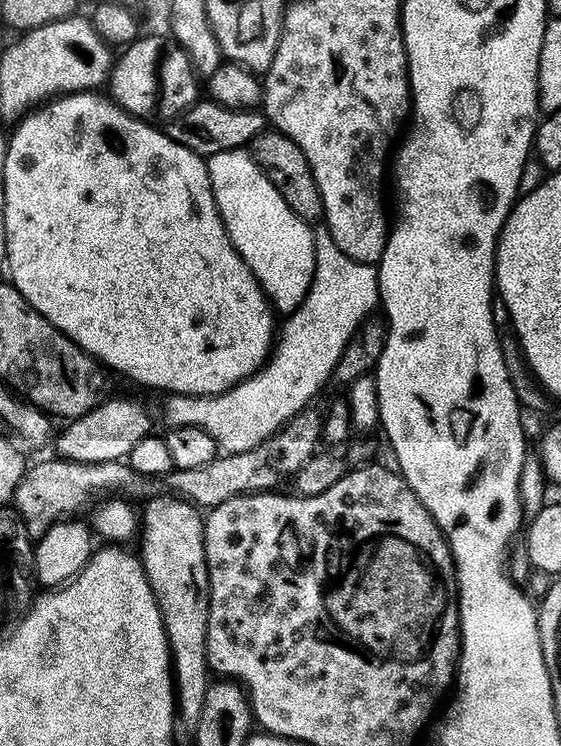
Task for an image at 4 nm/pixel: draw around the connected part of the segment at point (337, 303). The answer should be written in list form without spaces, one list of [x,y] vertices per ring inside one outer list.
[[[320,226],[315,229],[312,233],[314,238],[314,250],[316,251],[316,257],[314,258],[314,278],[310,282],[310,290],[306,294],[306,298],[302,298],[302,302],[294,309],[293,312],[287,317],[288,320],[284,325],[279,325],[278,335],[274,340],[274,347],[268,357],[265,360],[263,366],[257,368],[256,373],[253,376],[246,376],[240,383],[233,386],[233,388],[228,388],[225,392],[219,392],[213,396],[187,396],[186,394],[175,394],[171,398],[165,399],[168,400],[164,404],[164,416],[171,424],[171,427],[177,428],[178,426],[198,426],[202,430],[206,430],[206,434],[210,434],[210,438],[214,438],[217,449],[221,453],[232,453],[232,454],[242,454],[243,451],[254,450],[259,444],[266,443],[267,440],[275,435],[285,423],[292,416],[297,415],[300,411],[309,407],[313,403],[312,400],[316,395],[322,392],[322,389],[325,387],[327,381],[331,378],[332,372],[334,372],[335,367],[338,366],[340,359],[344,355],[346,346],[352,339],[356,338],[356,334],[361,328],[361,325],[369,319],[373,314],[372,311],[377,311],[378,305],[380,303],[380,277],[378,275],[377,269],[371,264],[363,264],[358,262],[354,258],[350,258],[350,254],[342,254],[342,249],[339,248],[338,242],[334,242],[334,238],[330,235],[327,230],[327,227]]]

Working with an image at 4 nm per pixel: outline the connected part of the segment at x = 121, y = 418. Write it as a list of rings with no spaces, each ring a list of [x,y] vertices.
[[[105,399],[97,408],[69,419],[64,429],[54,436],[55,455],[74,463],[123,461],[153,431],[152,412],[140,400]]]

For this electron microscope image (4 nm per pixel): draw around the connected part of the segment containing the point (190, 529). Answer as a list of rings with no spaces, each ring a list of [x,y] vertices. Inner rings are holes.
[[[172,494],[164,499],[164,512],[148,512],[142,516],[142,527],[138,532],[138,555],[166,630],[168,652],[172,656],[178,720],[181,725],[192,726],[202,714],[202,698],[206,698],[210,683],[206,650],[210,610],[204,516],[191,500]]]

